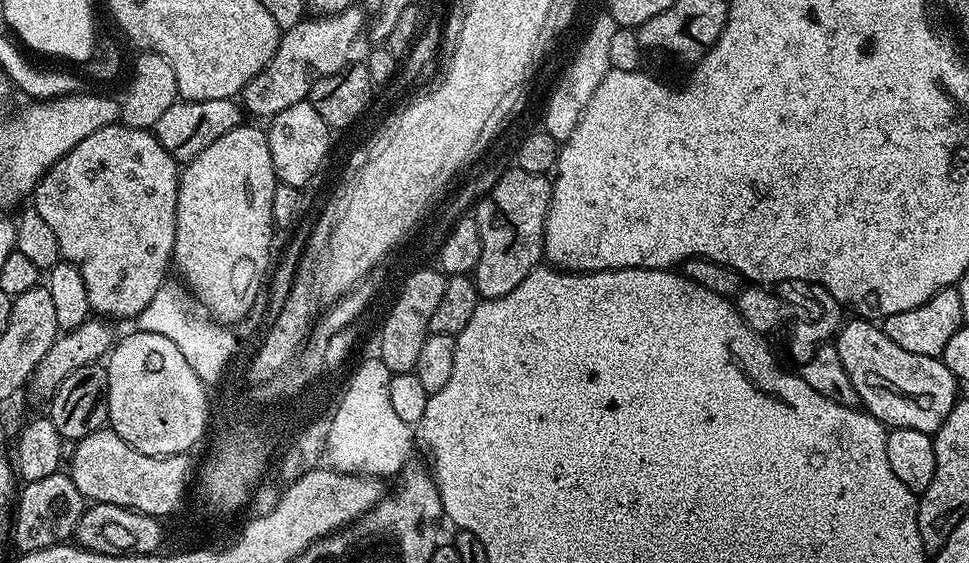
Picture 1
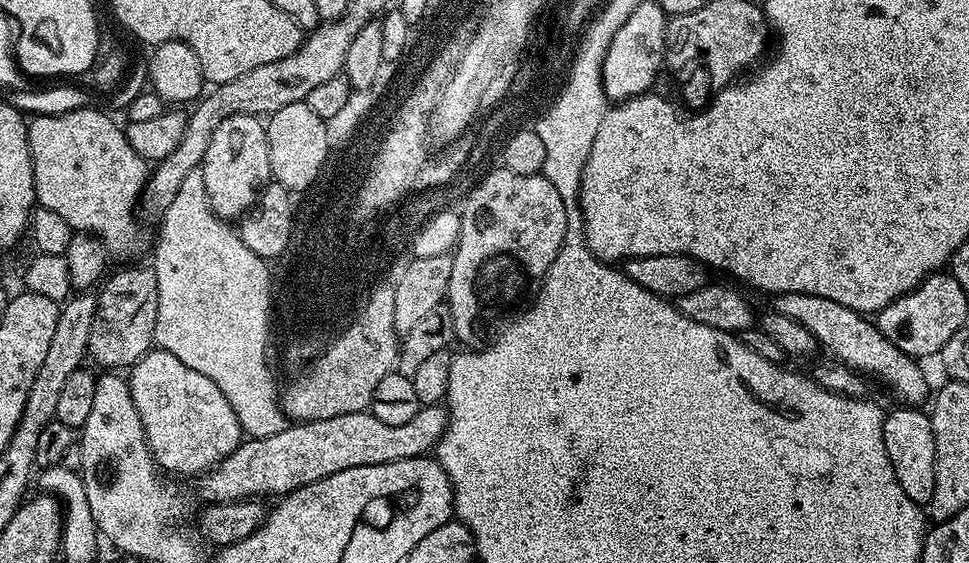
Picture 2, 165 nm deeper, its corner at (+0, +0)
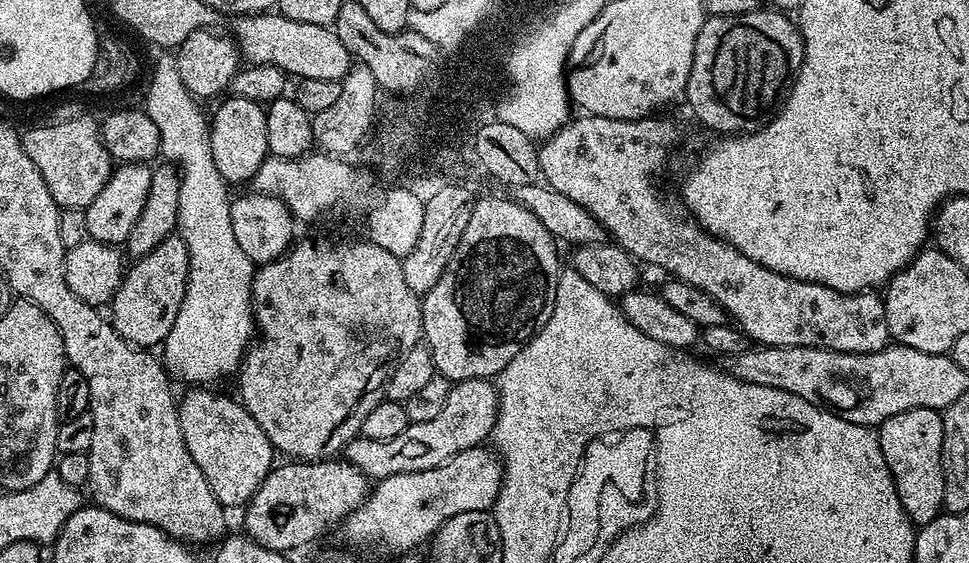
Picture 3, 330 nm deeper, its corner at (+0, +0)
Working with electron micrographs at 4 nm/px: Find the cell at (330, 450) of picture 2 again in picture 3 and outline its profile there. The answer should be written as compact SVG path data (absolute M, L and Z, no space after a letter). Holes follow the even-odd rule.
M491 379L457 380L450 390L450 398L446 398L446 406L435 418L426 422L408 423L400 434L385 441L363 435L355 436L348 444L346 458L372 482L385 480L394 474L410 474L442 466L454 458L454 454L481 447L491 437L499 405L500 393Z

